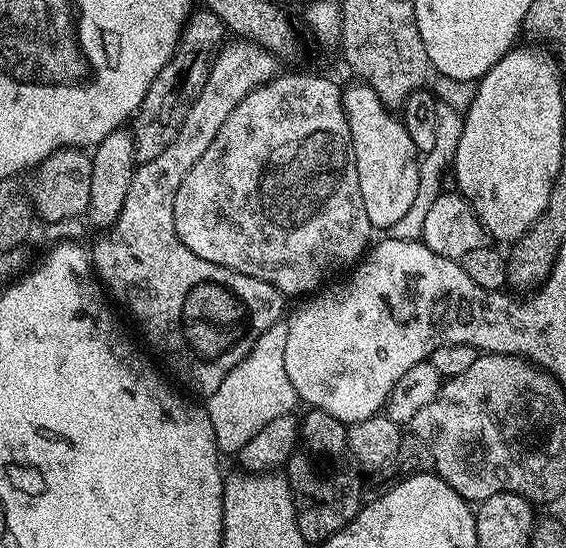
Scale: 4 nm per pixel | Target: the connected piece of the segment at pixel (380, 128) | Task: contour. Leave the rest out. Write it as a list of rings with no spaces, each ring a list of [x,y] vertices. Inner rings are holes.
[[[355,82],[343,93],[343,109],[355,147],[357,178],[365,214],[372,229],[388,230],[408,213],[418,188],[420,157],[409,138],[409,130],[402,119],[383,103],[368,84]]]

